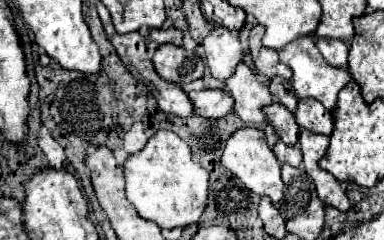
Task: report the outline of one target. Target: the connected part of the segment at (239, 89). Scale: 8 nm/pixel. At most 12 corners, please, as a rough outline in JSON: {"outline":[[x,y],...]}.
{"outline":[[245,63],[225,85],[233,111],[249,125],[263,125],[271,103],[267,85]]}

